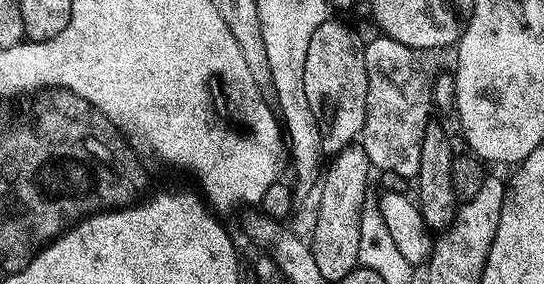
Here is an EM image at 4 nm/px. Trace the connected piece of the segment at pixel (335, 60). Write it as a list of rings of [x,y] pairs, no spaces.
[[[327,18],[316,28],[308,42],[304,60],[304,90],[308,104],[320,126],[321,148],[331,156],[353,143],[366,121],[367,66],[364,63],[365,41],[348,25]]]

